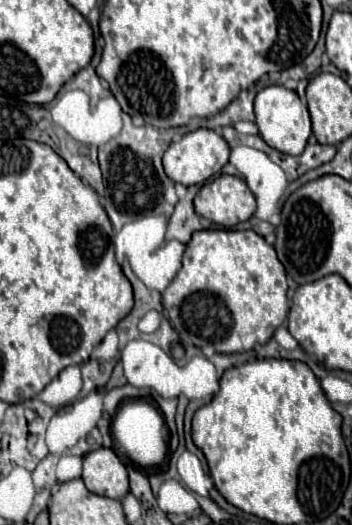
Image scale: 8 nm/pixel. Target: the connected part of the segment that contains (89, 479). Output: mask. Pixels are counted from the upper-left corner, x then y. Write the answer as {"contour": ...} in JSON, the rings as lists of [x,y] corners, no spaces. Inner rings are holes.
{"contour":[[[98,448],[84,456],[82,480],[98,496],[122,500],[128,494],[128,472],[110,448]]]}

